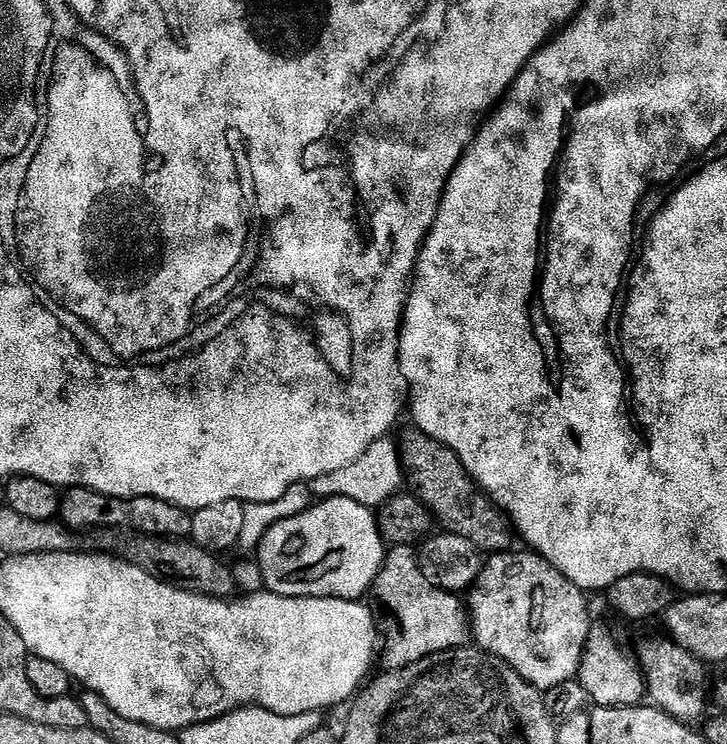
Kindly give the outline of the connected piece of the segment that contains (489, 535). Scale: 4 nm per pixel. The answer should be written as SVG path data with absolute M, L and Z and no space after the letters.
M408 426L408 429L398 436L398 447L400 465L404 467L407 487L428 507L433 521L443 531L454 534L458 538L466 538L481 554L507 552L513 547L514 532L509 521L476 487L476 481L468 473L466 466L462 466L454 450L430 438L415 426Z

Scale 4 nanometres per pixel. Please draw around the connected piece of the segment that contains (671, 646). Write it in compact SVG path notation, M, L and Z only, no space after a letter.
M670 638L663 639L644 640L640 649L634 652L639 668L644 673L647 699L667 716L681 720L689 726L695 725L695 720L705 719L704 711L708 708L708 700L710 704L709 693L708 696L704 693L704 683L708 680L709 669L703 660L682 650Z

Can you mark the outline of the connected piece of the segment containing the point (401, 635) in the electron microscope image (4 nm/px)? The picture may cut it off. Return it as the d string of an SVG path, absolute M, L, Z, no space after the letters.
M397 544L395 546L389 547L387 549L386 555L384 557L384 566L380 569L378 578L372 583L370 589L371 595L374 597L376 595L376 600L381 604L382 607L388 611L388 616L392 621L388 624L388 633L383 633L382 636L382 660L384 656L384 665L385 669L391 670L394 668L405 668L410 666L414 662L418 662L422 658L426 658L430 654L438 654L439 652L449 652L451 648L463 648L469 643L470 640L470 620L466 615L466 604L463 599L455 592L447 592L442 590L438 586L434 586L434 582L430 582L430 578L426 578L426 574L420 568L420 561L418 559L418 552L415 547L409 546L407 544Z

